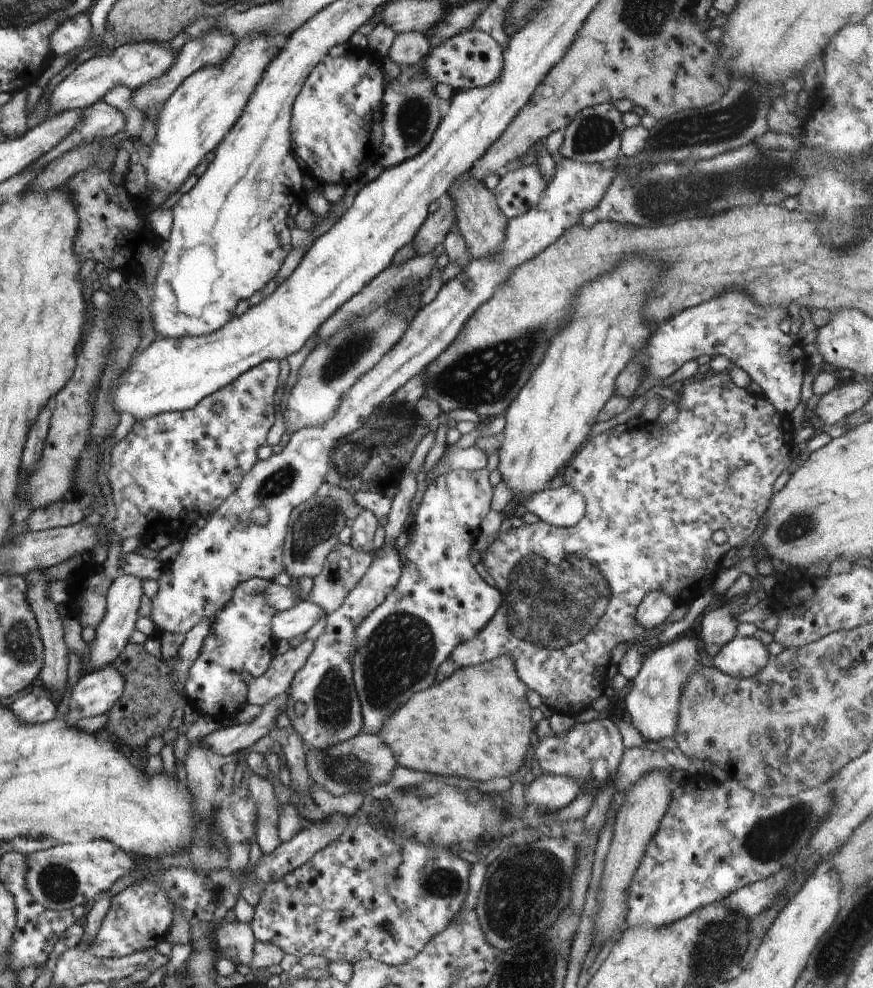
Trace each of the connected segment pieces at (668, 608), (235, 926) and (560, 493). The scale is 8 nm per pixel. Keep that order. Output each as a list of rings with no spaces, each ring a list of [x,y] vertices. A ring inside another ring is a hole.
[[[652,590],[640,602],[636,608],[636,622],[644,628],[662,627],[668,616],[676,609],[674,600],[664,594],[662,590]]]
[[[222,919],[214,930],[214,942],[218,948],[219,957],[232,960],[236,966],[250,966],[254,956],[255,936],[248,923]]]
[[[572,486],[544,490],[524,498],[521,504],[540,521],[556,527],[571,527],[578,524],[586,514],[584,496]]]

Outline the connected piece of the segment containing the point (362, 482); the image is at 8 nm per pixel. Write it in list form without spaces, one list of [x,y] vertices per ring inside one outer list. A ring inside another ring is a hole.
[[[390,395],[356,432],[338,442],[332,452],[332,462],[325,481],[344,488],[352,495],[358,492],[384,493],[402,478],[416,446],[428,431],[429,425],[422,422],[414,409],[396,402]]]

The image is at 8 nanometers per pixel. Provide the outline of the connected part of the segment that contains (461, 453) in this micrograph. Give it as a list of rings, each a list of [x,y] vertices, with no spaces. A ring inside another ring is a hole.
[[[455,445],[447,446],[444,455],[439,459],[440,464],[434,468],[432,479],[450,472],[450,470],[464,469],[466,471],[485,470],[487,456],[476,447],[468,449],[456,448]]]

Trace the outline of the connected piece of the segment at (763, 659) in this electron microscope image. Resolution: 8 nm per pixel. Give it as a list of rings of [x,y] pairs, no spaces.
[[[736,636],[722,646],[710,665],[734,678],[752,678],[768,664],[768,645],[755,637]]]

